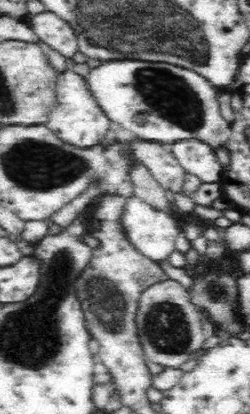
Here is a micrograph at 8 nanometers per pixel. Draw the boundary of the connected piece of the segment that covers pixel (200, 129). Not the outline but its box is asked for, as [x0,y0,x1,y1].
[83,61,231,148]

